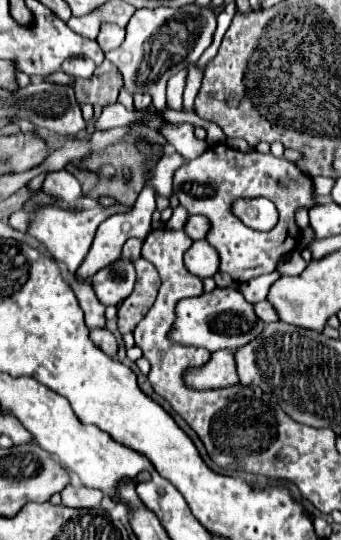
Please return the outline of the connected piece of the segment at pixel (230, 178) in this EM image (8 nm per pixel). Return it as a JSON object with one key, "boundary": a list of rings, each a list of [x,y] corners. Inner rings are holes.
{"boundary":[[[226,143],[210,145],[200,157],[184,163],[174,173],[174,193],[180,205],[186,207],[190,215],[204,215],[210,221],[206,241],[220,255],[220,273],[228,273],[236,283],[246,283],[264,273],[272,273],[276,263],[292,251],[300,231],[294,223],[294,211],[298,207],[312,207],[312,177],[302,173],[294,163],[278,159],[274,155],[262,153],[240,153]],[[236,197],[268,197],[278,213],[278,225],[272,231],[254,231],[238,221],[230,213],[230,203]]]}

